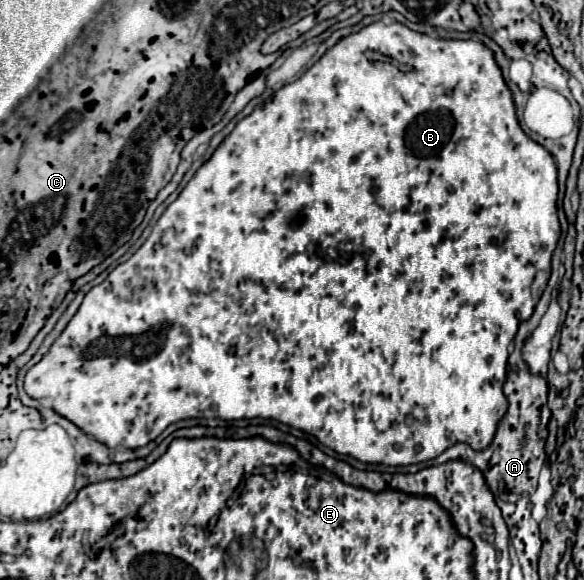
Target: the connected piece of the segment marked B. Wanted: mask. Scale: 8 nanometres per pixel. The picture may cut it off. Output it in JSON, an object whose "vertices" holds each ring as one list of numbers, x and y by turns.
{"vertices":[[374,22,370,26,364,26,362,30,340,38,326,54,308,68,296,82,282,86,278,92,274,92,272,100,256,106,250,116,242,118,236,128,224,138,224,142,214,150,210,160,206,160,196,174,190,178,190,182,184,186,184,190,178,194,178,198,166,208,166,212,160,216,160,220,154,224,148,240,136,250,136,254,126,260,124,264,116,266,110,276,94,286,82,300,78,312,72,316,72,320,66,324,64,332,56,338,56,342,50,346,50,350,44,354,44,358,32,366,24,378,26,394,36,400,50,400,52,408,74,422,82,432,92,436,94,440,106,444,108,448,138,448,154,440,164,432,164,428,172,422,188,418,222,418,222,420,252,419,262,416,264,419,278,420,282,424,288,424,292,428,304,430,312,436,316,436,324,446,348,454,360,462,376,462,376,464,388,464,388,466,406,466,416,464,424,460,432,460,440,456,446,448,454,446,456,442,466,442,474,450,484,450,490,446,496,426,506,414,508,400,502,392,502,384,506,378,506,362,508,362,508,346,514,340,520,322,528,320,534,312,536,302,530,296,530,284,538,270,551,270,551,259,556,248,556,242,560,238,560,224,558,210,558,170,552,154,544,150,538,142,534,142,518,124,516,118,516,106,512,100,512,92,508,84,504,82,502,70,498,68,494,60,494,52,484,46,478,40,446,40,446,38,432,38,428,34,420,34,410,30,408,26,400,22,384,24]]}

